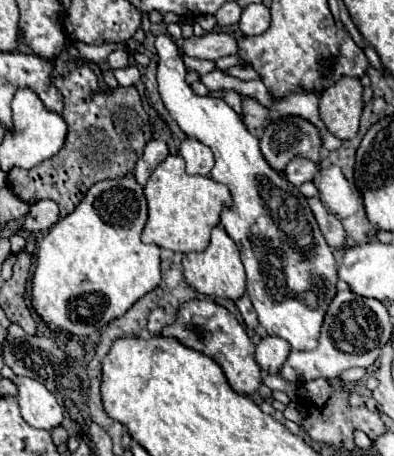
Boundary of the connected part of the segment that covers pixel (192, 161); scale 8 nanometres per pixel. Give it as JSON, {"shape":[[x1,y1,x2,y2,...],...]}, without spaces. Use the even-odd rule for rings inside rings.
{"shape":[[186,138,180,144,180,156,186,160,186,172,188,174,200,174,210,176,210,170,214,166,214,156,208,146,194,138]]}

